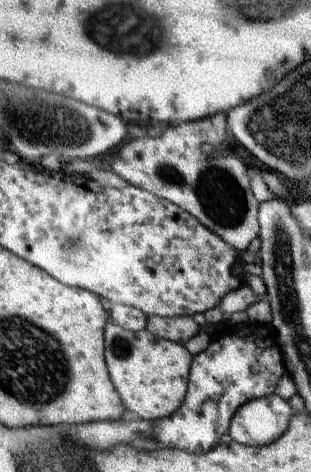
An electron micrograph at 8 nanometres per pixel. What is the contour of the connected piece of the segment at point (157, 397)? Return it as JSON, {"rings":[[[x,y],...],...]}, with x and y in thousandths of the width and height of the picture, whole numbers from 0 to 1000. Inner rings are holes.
{"rings":[[[347,680],[334,701],[334,752],[347,790],[373,833],[386,837],[412,881],[453,890],[521,888],[553,879],[585,858],[605,824],[605,805],[621,752],[582,727],[514,718],[476,699],[424,706],[360,680]]]}

